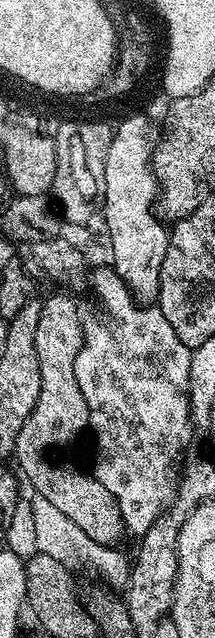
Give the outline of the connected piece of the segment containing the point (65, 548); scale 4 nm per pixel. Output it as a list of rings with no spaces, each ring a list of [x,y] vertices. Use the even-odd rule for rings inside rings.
[[[34,493],[30,503],[30,513],[32,515],[32,531],[34,533],[35,547],[39,554],[53,557],[56,561],[66,565],[71,571],[86,569],[98,575],[109,588],[122,589],[127,586],[128,575],[131,571],[131,562],[119,552],[119,548],[100,545],[90,539],[79,529],[78,525],[59,512],[57,508],[46,497]],[[120,587],[120,588],[116,588]]]

